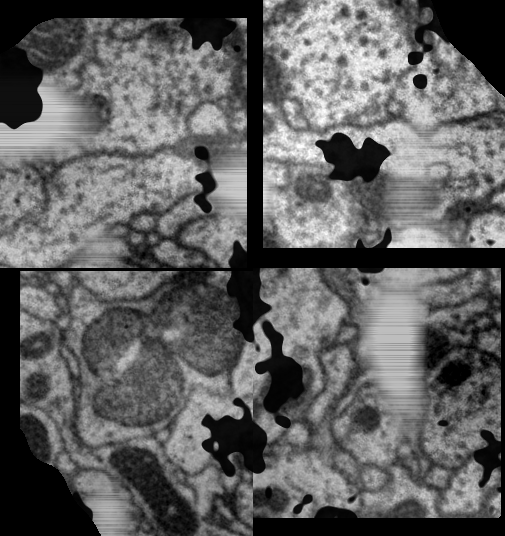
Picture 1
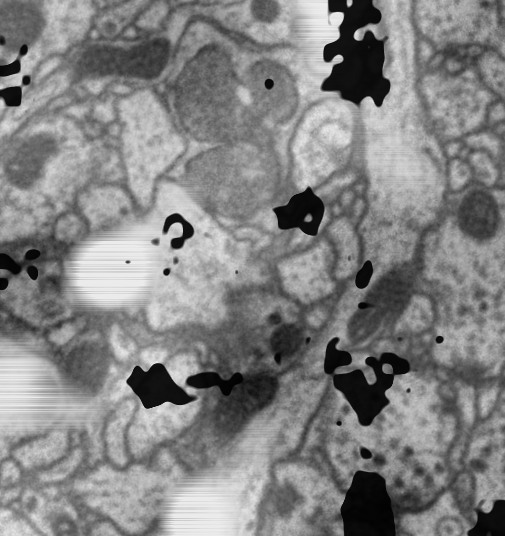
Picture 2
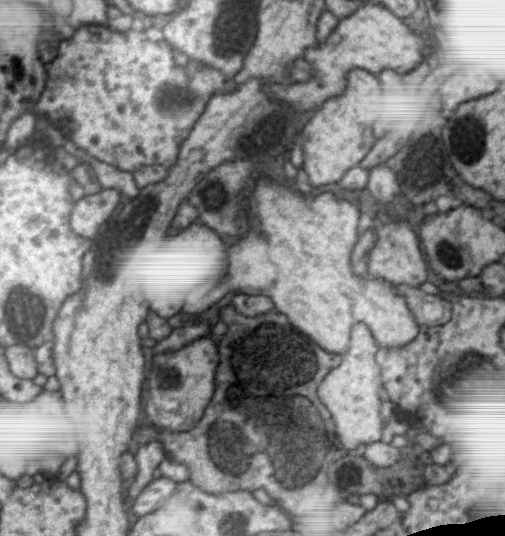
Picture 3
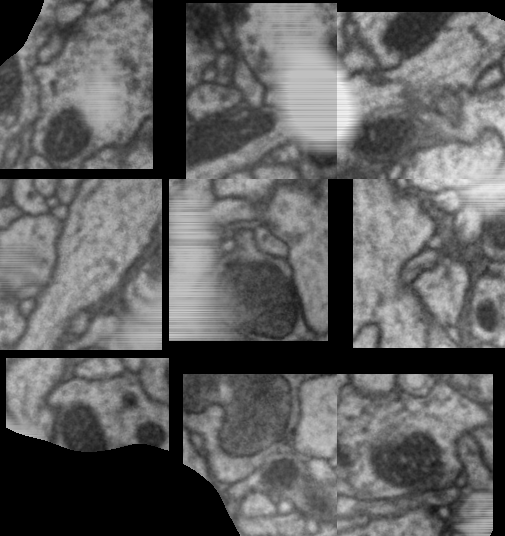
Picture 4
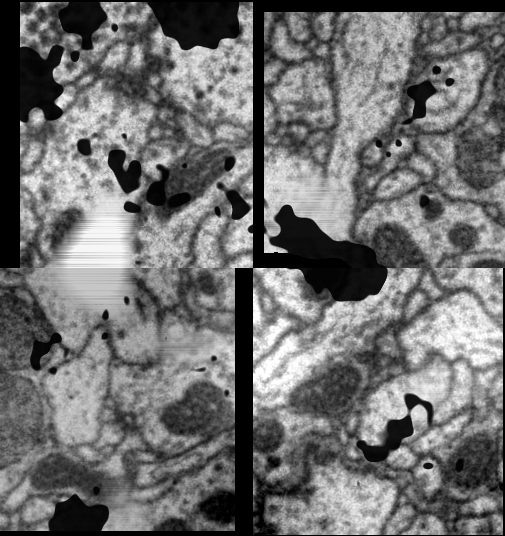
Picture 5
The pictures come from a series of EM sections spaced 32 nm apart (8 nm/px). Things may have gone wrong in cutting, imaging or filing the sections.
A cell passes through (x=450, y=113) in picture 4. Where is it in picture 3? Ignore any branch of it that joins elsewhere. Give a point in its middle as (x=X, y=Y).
(x=299, y=70)

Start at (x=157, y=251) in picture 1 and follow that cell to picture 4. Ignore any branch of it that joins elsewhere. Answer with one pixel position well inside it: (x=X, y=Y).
(x=363, y=237)

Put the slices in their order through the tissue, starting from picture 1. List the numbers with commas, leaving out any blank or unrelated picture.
1, 2, 5, 4, 3

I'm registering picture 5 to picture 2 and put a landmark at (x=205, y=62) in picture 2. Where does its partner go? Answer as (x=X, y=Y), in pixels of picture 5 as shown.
(x=1, y=454)

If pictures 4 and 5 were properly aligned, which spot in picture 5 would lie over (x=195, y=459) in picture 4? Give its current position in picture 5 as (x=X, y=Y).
(x=499, y=231)

